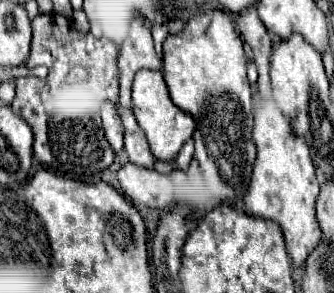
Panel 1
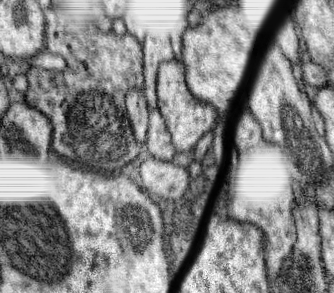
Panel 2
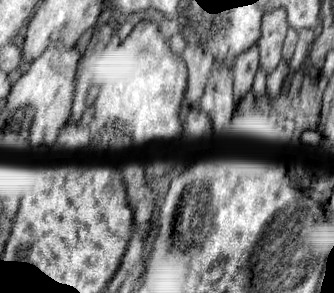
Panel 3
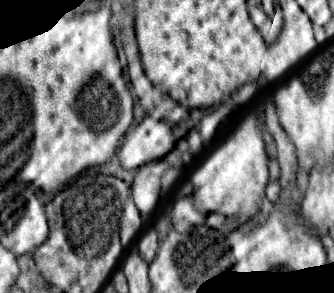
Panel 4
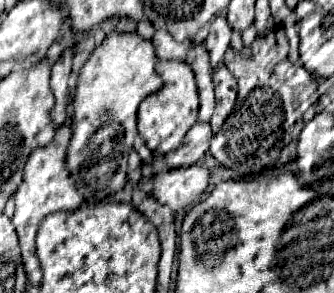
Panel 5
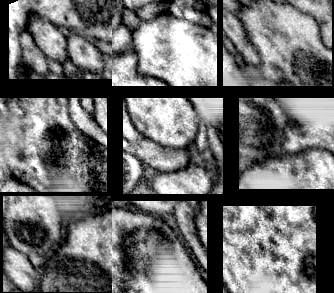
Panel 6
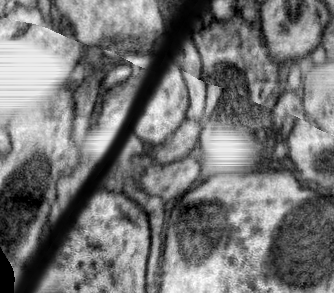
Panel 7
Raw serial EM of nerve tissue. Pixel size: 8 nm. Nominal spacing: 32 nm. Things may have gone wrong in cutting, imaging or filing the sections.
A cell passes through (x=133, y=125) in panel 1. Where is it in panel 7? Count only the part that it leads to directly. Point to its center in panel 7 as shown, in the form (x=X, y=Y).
(x=178, y=147)

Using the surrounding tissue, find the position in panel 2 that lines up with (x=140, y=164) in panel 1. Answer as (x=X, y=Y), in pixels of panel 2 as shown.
(x=159, y=158)

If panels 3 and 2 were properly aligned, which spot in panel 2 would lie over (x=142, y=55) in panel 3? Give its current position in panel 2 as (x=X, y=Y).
(x=232, y=39)

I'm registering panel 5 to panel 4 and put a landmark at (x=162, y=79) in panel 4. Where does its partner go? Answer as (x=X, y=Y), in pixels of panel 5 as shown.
(x=145, y=240)

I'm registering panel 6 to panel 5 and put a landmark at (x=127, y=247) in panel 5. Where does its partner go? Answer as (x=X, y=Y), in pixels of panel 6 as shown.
(x=228, y=230)

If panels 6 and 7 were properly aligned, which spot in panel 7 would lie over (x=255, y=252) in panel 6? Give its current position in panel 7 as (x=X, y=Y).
(x=103, y=270)

